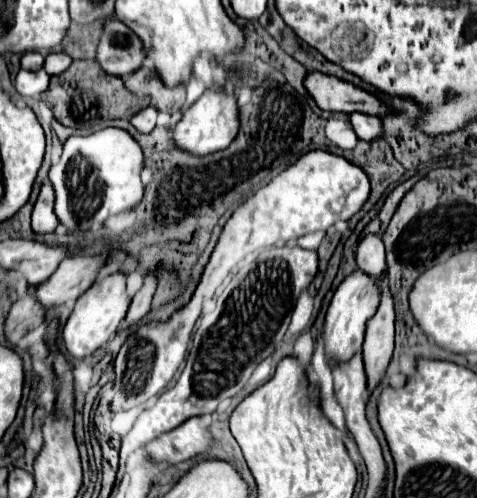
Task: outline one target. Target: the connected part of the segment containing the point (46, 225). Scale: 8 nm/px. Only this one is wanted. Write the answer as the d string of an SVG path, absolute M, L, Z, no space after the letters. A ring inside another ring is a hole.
M46 180L40 186L40 194L32 210L32 230L46 234L54 232L56 226L58 226L58 216L54 214L54 188Z

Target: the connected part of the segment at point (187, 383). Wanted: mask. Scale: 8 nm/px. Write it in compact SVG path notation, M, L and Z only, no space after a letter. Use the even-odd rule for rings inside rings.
M312 150L304 154L296 164L288 166L278 176L274 176L266 186L262 186L256 194L252 194L244 204L240 204L234 210L234 214L230 216L230 220L224 224L220 232L220 238L210 254L208 264L204 266L204 272L200 276L200 282L190 302L184 304L180 310L176 310L170 316L170 320L164 324L160 322L140 324L134 332L130 332L130 336L126 338L126 342L122 344L120 352L114 358L116 378L114 378L114 398L110 402L112 410L114 406L118 406L118 402L136 402L136 396L142 396L144 402L150 400L154 394L162 392L154 408L144 412L138 418L136 426L122 440L122 450L120 450L122 470L124 470L124 458L130 452L138 450L140 446L148 444L160 434L174 430L176 426L180 426L192 416L212 414L222 400L236 396L236 392L244 388L256 366L272 354L272 338L274 338L274 348L282 342L290 324L296 298L316 276L317 250L328 228L336 220L350 220L362 208L368 194L370 194L370 182L362 168L350 164L342 156L324 150ZM197 330L198 342L194 344L194 348L188 349L188 344L193 340L193 334Z

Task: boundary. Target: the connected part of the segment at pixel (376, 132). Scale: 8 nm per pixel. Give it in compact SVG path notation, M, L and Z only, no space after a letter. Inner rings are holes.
M352 112L348 116L350 116L352 130L356 132L356 136L360 140L372 142L376 136L380 136L382 124L380 124L380 120L376 116L368 116L368 114L362 114L362 112Z

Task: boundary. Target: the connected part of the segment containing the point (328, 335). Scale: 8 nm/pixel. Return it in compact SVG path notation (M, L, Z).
M358 270L358 272L352 272L350 276L346 276L344 282L334 292L334 298L326 312L326 324L324 324L324 342L326 342L328 364L336 362L336 360L350 360L350 356L362 348L366 322L370 320L372 314L376 314L378 304L380 304L380 284L376 284L376 282L380 282L376 276L370 276L362 270Z

